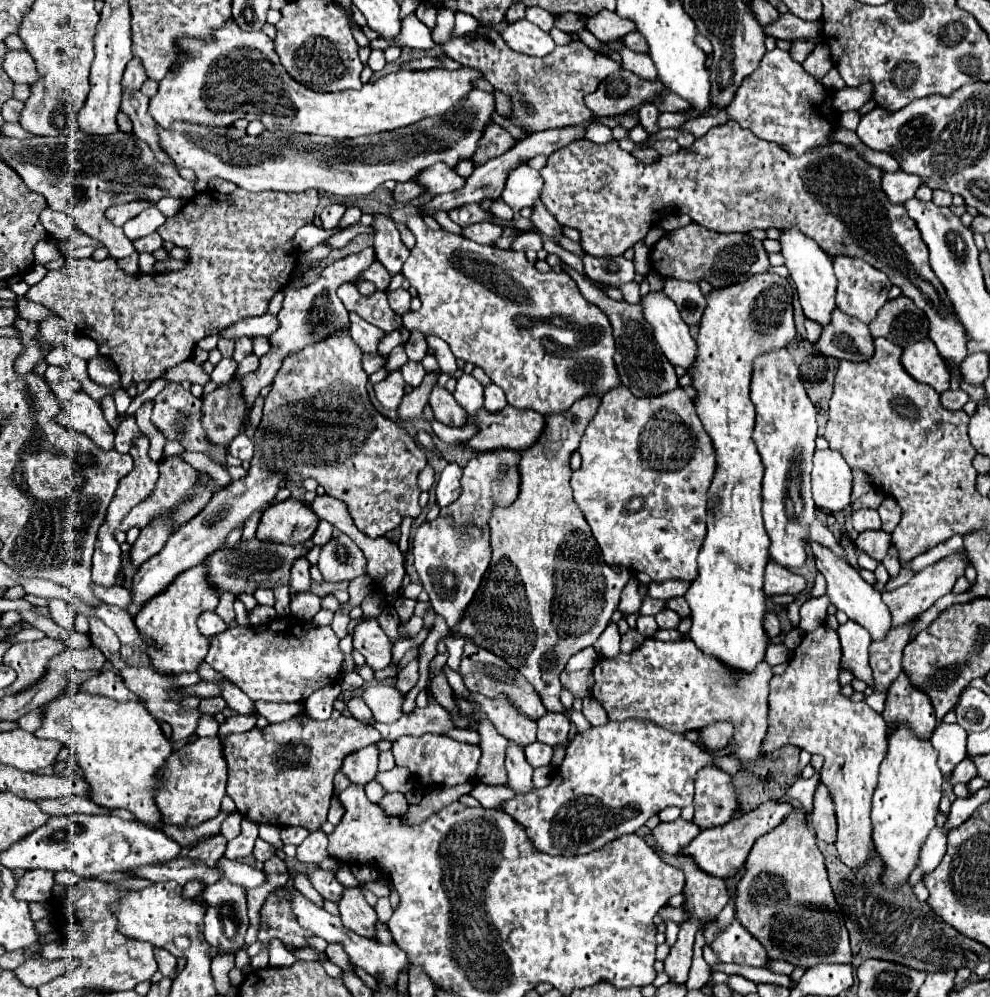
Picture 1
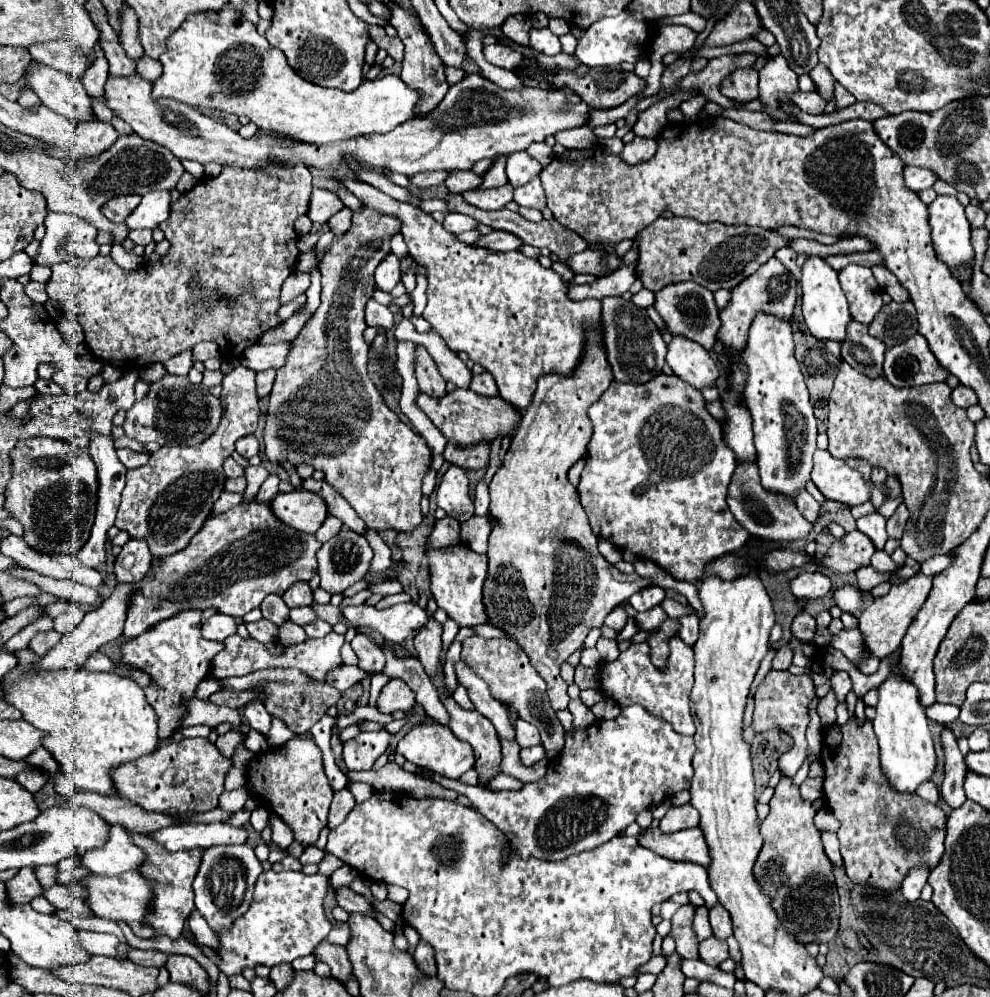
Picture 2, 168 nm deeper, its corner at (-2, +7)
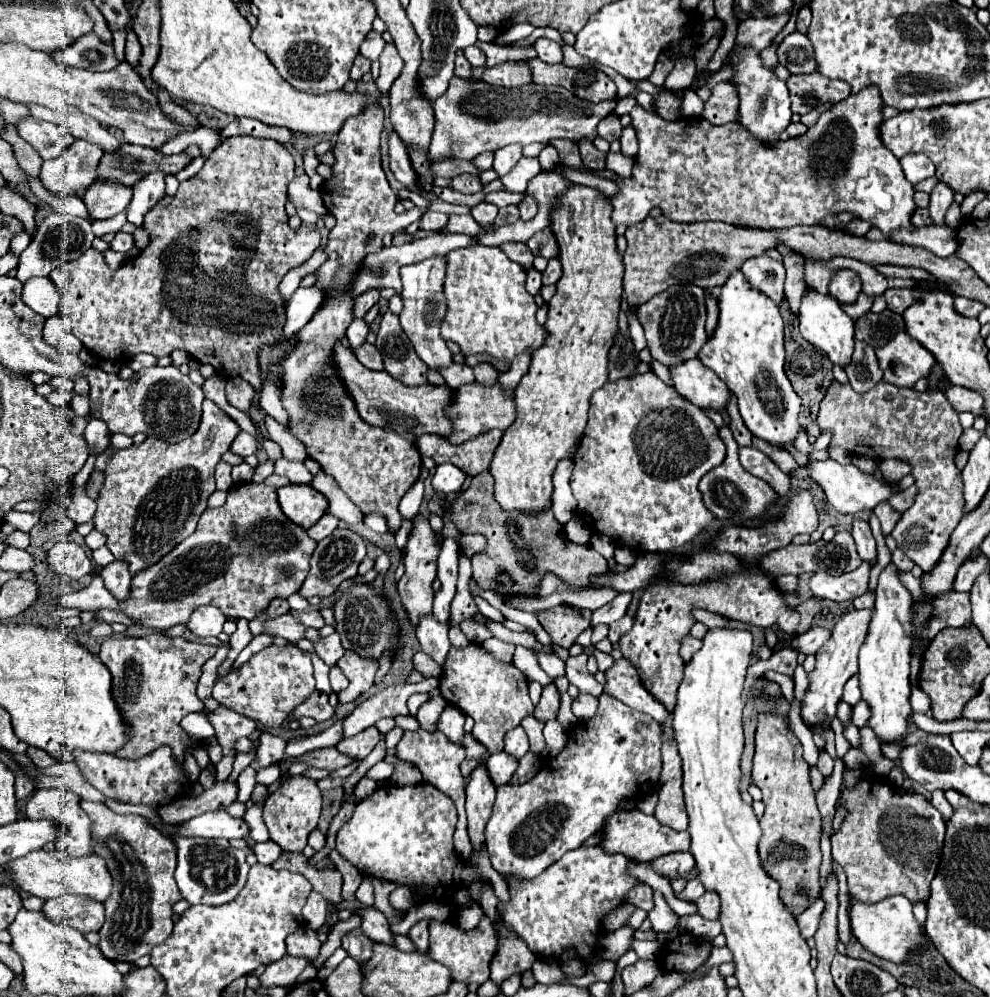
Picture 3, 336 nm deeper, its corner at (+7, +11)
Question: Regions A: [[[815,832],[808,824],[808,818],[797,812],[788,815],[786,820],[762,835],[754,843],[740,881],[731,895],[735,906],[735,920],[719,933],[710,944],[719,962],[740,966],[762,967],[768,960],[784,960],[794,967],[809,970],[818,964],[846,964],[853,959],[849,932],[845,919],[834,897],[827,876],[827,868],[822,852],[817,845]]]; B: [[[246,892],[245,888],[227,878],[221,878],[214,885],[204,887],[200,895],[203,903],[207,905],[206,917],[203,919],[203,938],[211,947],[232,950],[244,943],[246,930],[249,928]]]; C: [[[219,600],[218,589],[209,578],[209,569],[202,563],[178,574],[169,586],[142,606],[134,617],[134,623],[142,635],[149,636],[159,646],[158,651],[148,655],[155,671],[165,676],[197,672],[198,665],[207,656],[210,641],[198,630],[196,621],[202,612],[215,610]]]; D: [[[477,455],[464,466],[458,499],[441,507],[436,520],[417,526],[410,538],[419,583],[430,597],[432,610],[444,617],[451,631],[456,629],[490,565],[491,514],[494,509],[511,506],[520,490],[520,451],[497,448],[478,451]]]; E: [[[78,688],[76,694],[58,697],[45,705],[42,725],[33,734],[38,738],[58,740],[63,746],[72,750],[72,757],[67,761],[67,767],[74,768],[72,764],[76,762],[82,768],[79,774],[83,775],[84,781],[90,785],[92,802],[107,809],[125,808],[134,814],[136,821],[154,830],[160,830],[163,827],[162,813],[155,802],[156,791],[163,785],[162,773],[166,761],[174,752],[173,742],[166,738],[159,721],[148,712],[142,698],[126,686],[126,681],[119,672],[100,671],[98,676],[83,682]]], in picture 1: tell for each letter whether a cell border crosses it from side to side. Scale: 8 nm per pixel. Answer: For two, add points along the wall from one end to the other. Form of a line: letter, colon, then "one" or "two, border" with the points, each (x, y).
A: two, border (735, 919), (759, 943), (770, 959)
B: one
C: one
D: one
E: two, border (79, 691), (108, 695), (120, 701), (134, 700), (142, 703)

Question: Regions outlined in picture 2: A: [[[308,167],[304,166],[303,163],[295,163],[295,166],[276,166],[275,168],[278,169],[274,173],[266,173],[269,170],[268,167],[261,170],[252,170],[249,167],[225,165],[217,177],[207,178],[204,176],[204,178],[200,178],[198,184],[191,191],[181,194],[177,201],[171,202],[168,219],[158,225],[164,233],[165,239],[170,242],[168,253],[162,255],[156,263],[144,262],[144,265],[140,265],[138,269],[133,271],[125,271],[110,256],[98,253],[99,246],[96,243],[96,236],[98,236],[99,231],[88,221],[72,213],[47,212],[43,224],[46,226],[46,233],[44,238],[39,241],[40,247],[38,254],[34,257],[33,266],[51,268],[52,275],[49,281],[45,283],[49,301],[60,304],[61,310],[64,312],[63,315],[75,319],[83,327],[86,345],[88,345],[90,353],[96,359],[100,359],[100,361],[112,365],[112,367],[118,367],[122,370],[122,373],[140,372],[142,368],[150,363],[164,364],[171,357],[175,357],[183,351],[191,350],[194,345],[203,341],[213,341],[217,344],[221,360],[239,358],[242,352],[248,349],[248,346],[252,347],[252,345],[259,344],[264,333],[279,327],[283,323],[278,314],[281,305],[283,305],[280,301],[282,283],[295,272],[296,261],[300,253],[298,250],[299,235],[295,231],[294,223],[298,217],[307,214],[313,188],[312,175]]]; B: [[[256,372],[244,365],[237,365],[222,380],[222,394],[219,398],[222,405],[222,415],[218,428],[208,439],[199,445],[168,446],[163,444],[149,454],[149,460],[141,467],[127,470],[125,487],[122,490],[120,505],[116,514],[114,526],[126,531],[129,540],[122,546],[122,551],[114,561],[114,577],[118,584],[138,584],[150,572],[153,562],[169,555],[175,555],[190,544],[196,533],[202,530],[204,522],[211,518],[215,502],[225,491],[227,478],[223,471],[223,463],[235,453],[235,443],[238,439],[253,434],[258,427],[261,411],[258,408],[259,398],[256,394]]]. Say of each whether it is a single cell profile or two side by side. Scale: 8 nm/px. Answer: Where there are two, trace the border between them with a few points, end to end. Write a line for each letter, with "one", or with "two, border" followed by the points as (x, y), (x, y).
A: two, border (99, 254), (91, 258), (77, 257), (64, 262), (57, 262), (51, 268)
B: two, border (129, 540), (142, 539), (154, 560)

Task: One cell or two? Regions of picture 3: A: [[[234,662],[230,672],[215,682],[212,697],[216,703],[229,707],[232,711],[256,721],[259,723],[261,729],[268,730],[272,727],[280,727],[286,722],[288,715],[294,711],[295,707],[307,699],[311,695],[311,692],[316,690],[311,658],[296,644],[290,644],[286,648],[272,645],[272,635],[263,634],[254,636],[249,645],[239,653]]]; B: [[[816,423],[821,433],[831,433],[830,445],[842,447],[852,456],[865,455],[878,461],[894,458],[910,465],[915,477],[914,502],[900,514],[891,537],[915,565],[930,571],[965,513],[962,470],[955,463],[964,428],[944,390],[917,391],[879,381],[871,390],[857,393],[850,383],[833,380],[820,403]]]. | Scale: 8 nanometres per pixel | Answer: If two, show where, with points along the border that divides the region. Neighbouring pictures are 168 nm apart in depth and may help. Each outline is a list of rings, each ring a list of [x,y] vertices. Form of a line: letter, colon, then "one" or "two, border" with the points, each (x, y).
A: two, border (271, 644), (253, 654), (243, 664), (230, 672)
B: one

